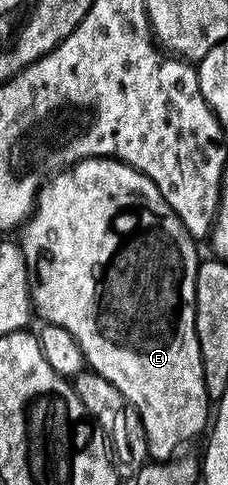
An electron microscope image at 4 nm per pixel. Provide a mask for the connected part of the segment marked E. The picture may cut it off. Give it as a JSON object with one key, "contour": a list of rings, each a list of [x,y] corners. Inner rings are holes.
{"contour":[[[100,157],[98,159],[82,159],[68,167],[66,171],[57,171],[39,189],[39,196],[35,199],[35,209],[27,222],[17,231],[17,242],[23,259],[27,262],[30,274],[33,276],[31,285],[31,305],[36,316],[40,315],[43,323],[61,325],[68,333],[73,333],[73,341],[83,354],[83,362],[96,375],[105,377],[125,397],[128,407],[132,407],[141,417],[141,425],[145,429],[147,438],[147,454],[152,460],[166,461],[180,450],[182,443],[202,436],[209,427],[209,400],[205,389],[205,377],[201,365],[201,345],[197,341],[195,328],[195,278],[201,262],[201,254],[196,240],[181,225],[177,213],[161,197],[157,185],[148,177],[128,163],[121,163],[117,159]]]}

